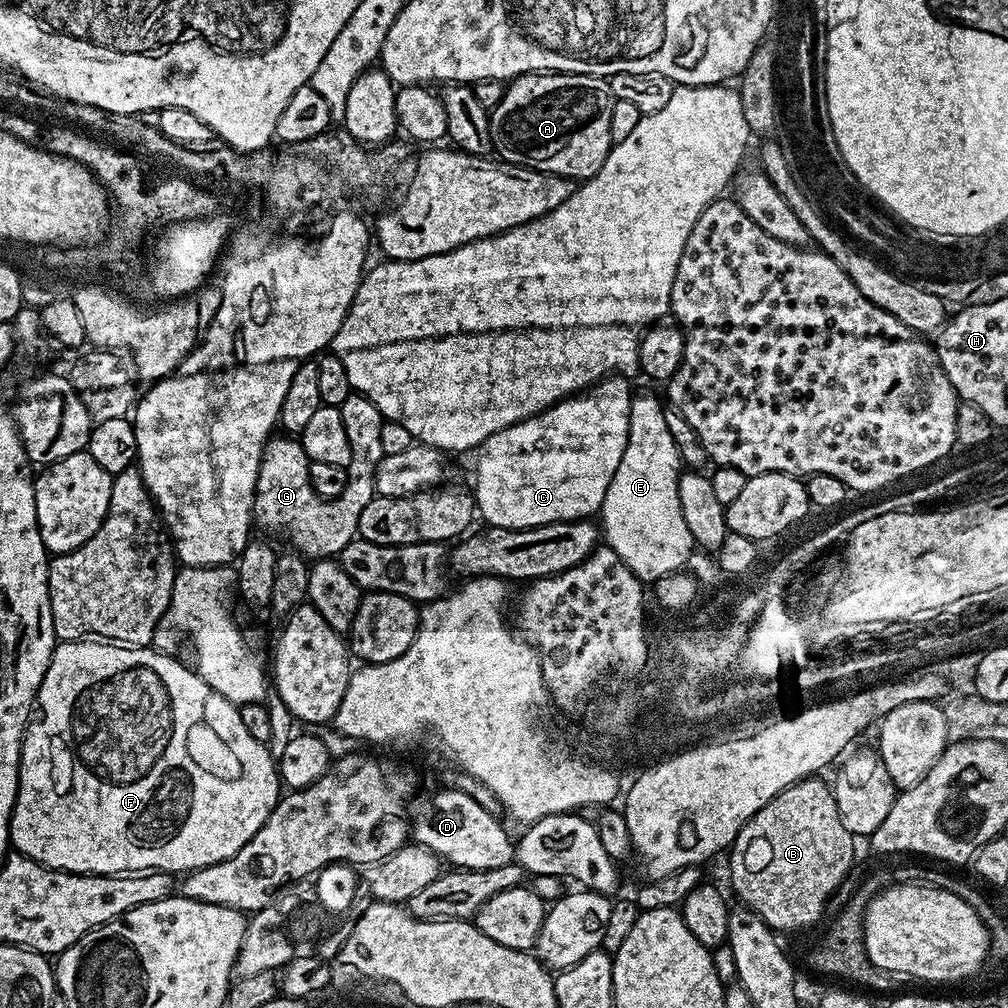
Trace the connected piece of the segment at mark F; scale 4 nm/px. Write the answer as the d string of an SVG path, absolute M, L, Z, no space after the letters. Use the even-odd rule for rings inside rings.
M96 638L60 642L52 649L50 666L34 701L38 715L29 719L20 747L20 785L16 791L16 805L10 825L10 844L19 855L29 856L31 860L36 860L46 868L54 868L57 872L115 876L155 870L187 874L238 854L238 850L242 850L242 846L254 838L282 795L277 761L268 753L267 743L263 739L259 740L248 729L247 722L240 717L241 709L222 694L216 693L197 671L189 665L188 669L176 658L152 646L129 648L115 642L101 642Z

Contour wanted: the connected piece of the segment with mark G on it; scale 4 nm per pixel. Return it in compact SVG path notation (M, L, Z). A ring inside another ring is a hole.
M353 394L340 404L339 410L352 451L346 490L342 490L340 496L325 500L312 489L306 450L299 439L288 434L276 434L269 439L256 483L256 501L252 507L255 527L264 532L281 532L300 556L312 562L339 557L343 548L357 539L358 518L376 495L376 471L385 456L382 450L385 418L378 406L374 406L370 398Z

